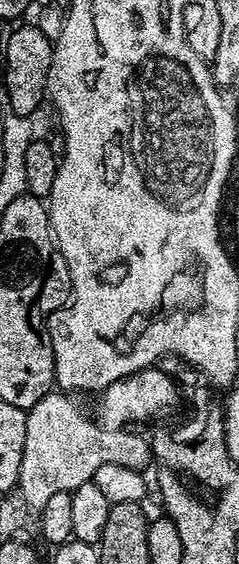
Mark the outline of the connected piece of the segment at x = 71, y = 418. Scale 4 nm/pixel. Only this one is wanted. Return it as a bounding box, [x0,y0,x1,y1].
[16,391,153,513]

